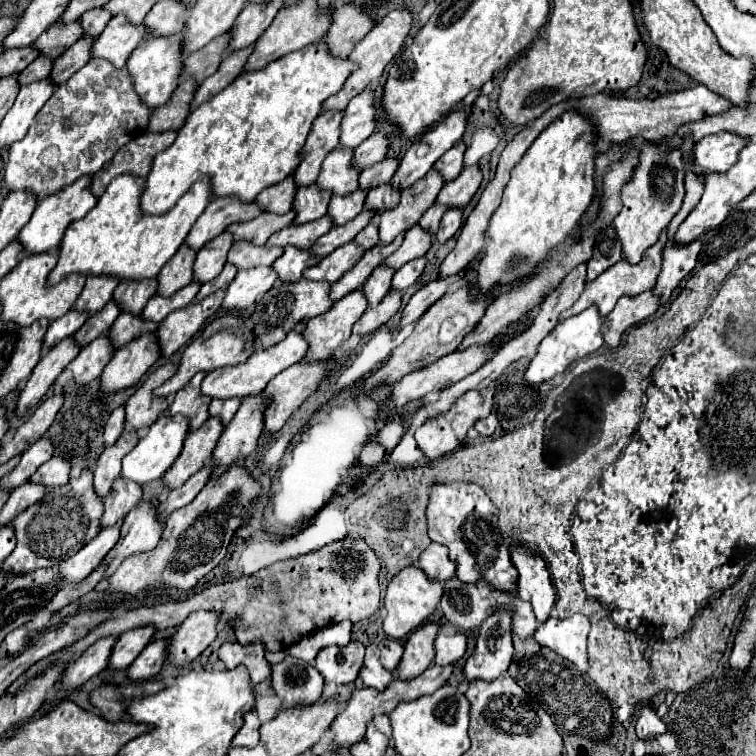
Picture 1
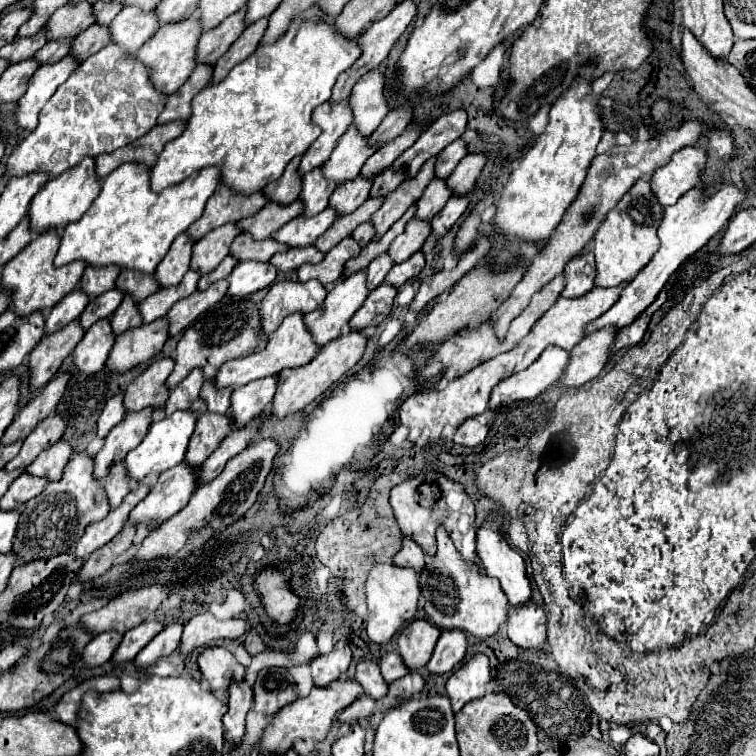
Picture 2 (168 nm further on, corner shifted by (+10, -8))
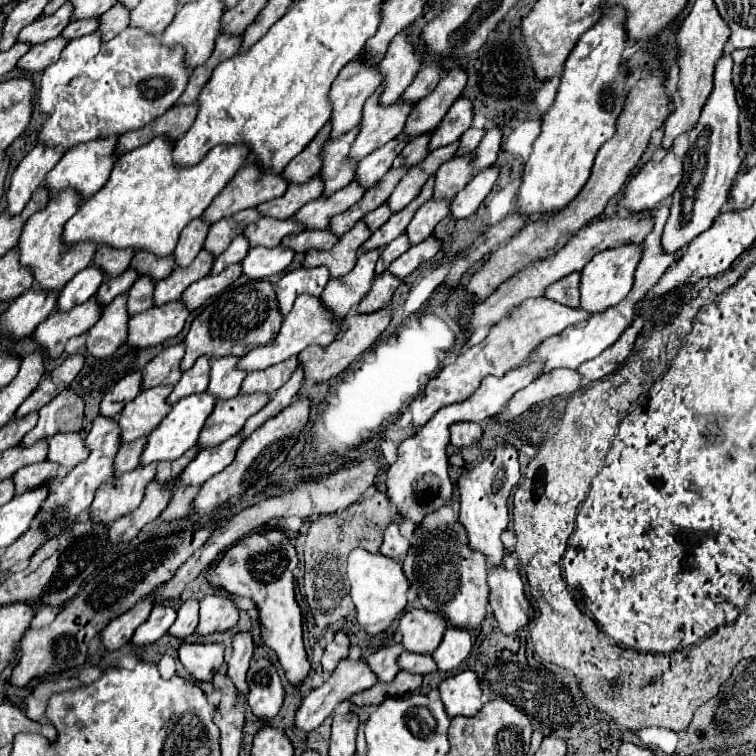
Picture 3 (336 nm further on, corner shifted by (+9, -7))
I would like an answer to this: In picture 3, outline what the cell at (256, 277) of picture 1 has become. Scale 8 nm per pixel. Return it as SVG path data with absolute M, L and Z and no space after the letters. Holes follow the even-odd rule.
M282 246L276 248L250 248L248 256L242 260L242 274L252 280L262 280L284 272L294 258L292 250Z

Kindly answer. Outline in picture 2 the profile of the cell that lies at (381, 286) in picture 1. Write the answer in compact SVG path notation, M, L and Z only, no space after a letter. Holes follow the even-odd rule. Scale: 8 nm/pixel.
M387 253L375 257L375 259L371 261L371 265L367 267L367 287L369 287L369 289L375 289L377 285L381 285L383 279L385 279L385 275L389 273L389 269L391 269L393 265L395 265L395 263L393 263L393 259L391 259Z

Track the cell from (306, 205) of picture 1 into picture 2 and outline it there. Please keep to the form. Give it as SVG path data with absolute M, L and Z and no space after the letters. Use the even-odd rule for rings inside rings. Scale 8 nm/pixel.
M315 167L313 171L303 175L303 189L299 199L305 203L305 217L313 217L317 213L321 213L327 205L329 205L329 195L335 191L337 185L329 183L329 179L325 179L321 175L321 167Z

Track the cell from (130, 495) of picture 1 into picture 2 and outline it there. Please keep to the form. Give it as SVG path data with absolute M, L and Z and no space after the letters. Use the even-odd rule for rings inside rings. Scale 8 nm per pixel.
M117 461L117 463L111 467L109 475L101 481L101 485L103 485L105 491L107 491L107 497L109 497L111 507L119 507L121 501L123 501L123 497L125 497L125 495L129 493L129 489L131 489L131 481L129 481L129 477L125 475L125 463Z

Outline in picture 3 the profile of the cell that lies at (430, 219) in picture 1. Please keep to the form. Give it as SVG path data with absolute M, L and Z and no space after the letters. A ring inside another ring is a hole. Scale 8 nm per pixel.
M472 154L444 162L444 166L436 172L436 184L434 184L432 198L440 198L440 200L450 202L474 176L470 160L472 160Z

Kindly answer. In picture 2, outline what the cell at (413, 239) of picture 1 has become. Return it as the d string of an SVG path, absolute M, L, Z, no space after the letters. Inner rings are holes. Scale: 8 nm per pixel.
M413 217L407 225L405 231L395 237L395 241L389 247L389 255L393 257L395 263L407 261L415 251L419 251L425 243L425 239L431 235L431 223Z

